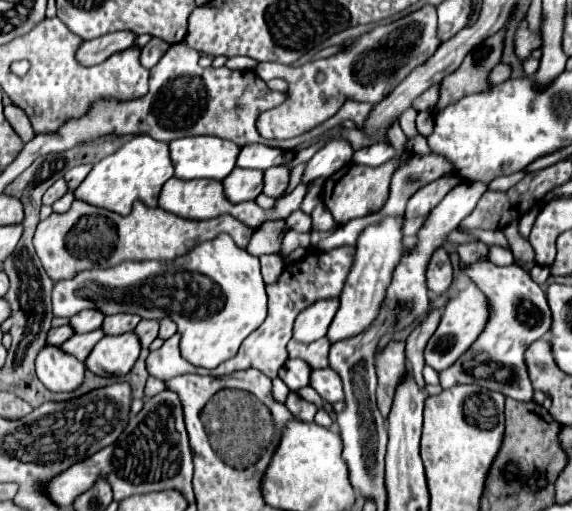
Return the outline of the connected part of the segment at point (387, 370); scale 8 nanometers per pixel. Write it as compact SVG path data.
M393 340L383 350L375 354L375 368L377 368L377 406L383 416L389 414L391 402L395 396L395 386L405 376L405 342Z

